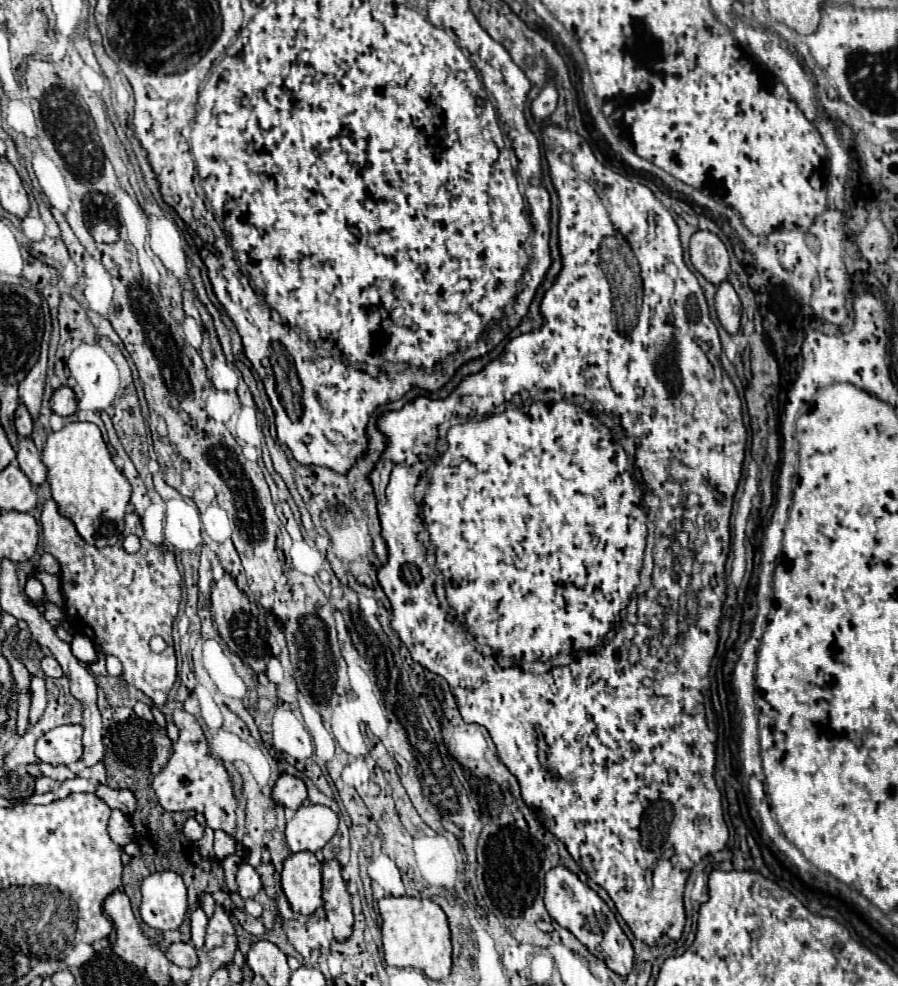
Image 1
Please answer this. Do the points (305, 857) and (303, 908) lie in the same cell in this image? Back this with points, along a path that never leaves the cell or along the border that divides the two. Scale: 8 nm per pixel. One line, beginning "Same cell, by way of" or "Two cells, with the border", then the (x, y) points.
Same cell, by way of (300, 879), (310, 896)

